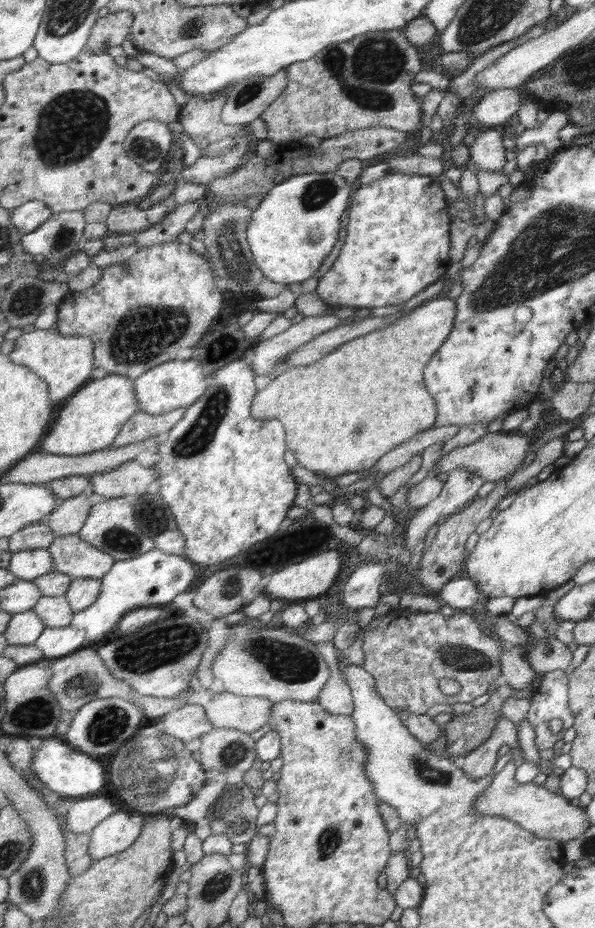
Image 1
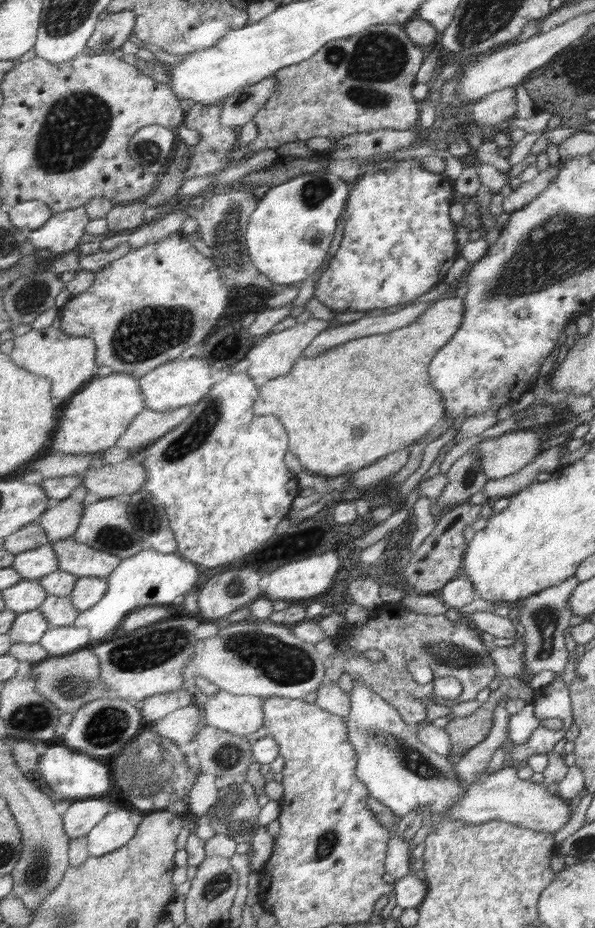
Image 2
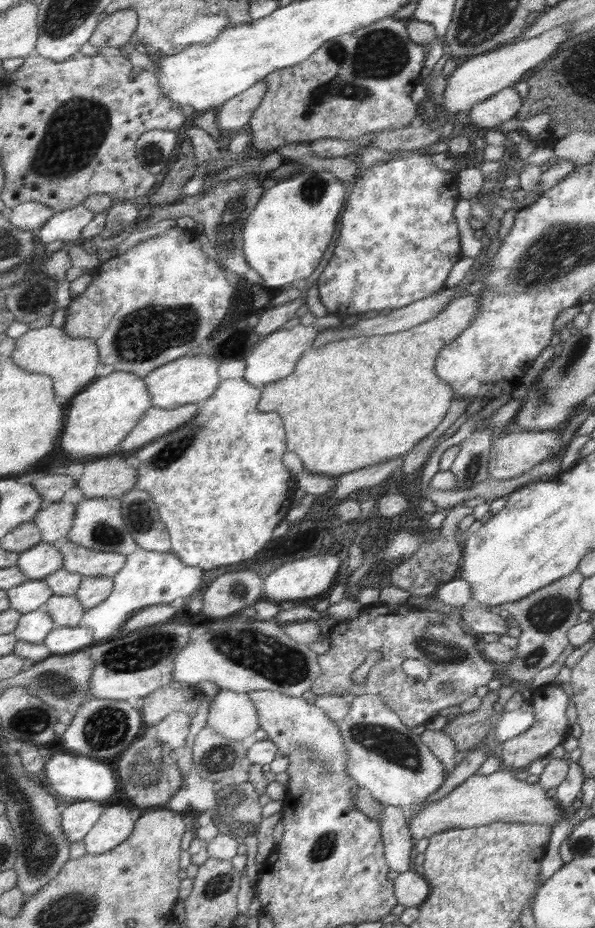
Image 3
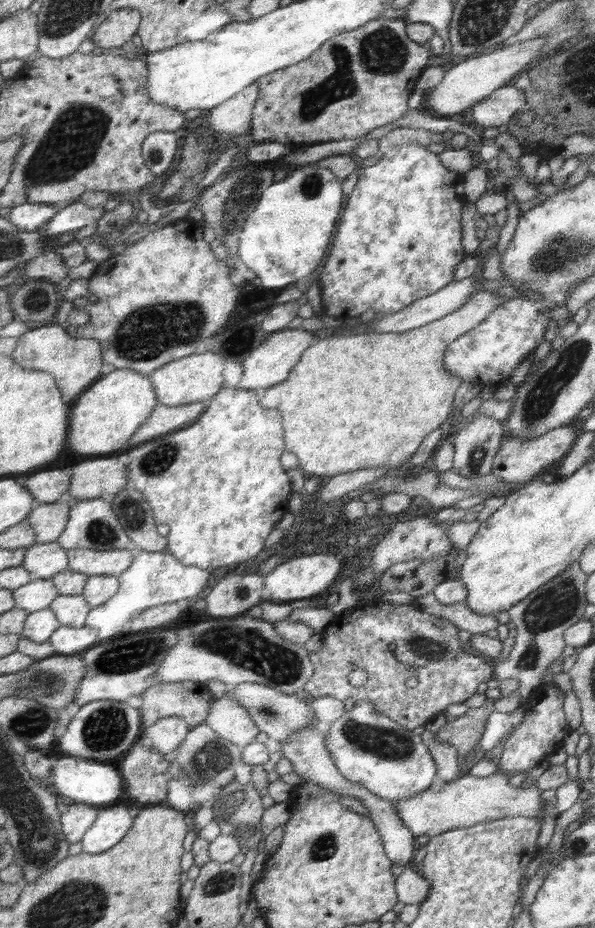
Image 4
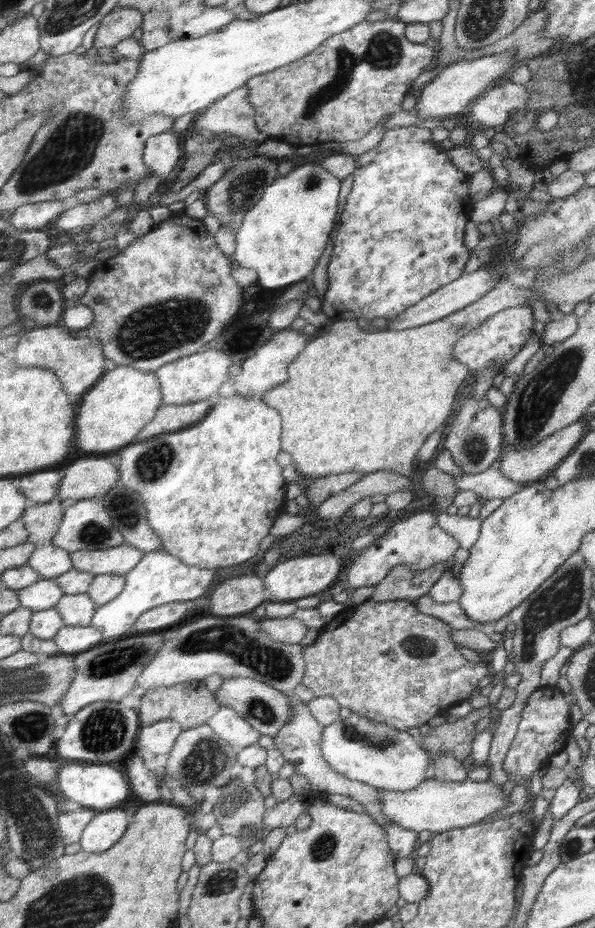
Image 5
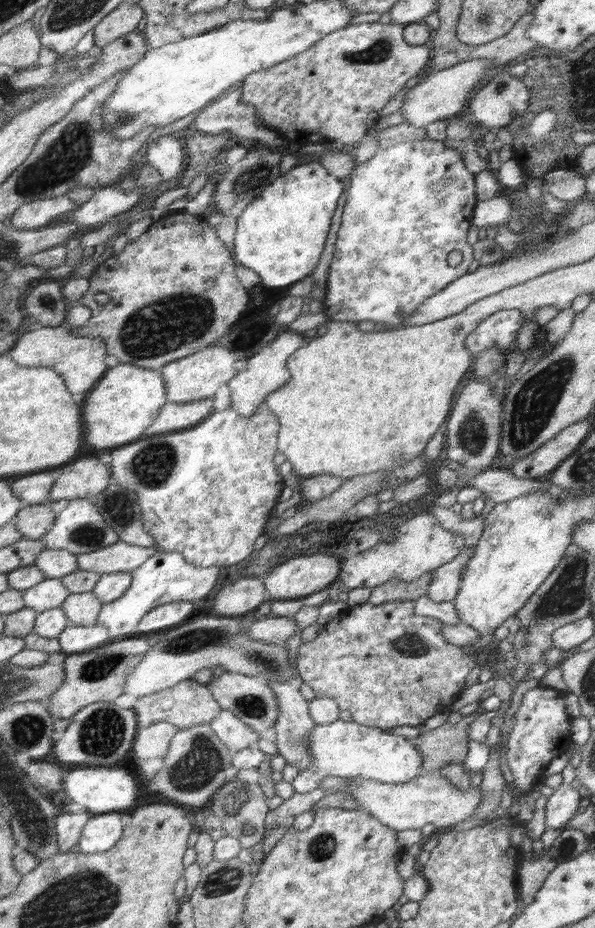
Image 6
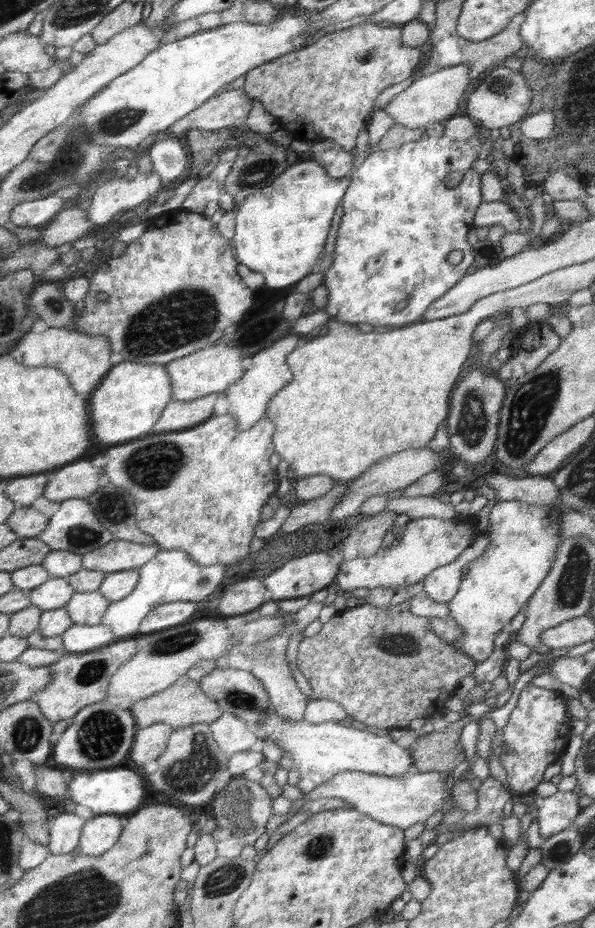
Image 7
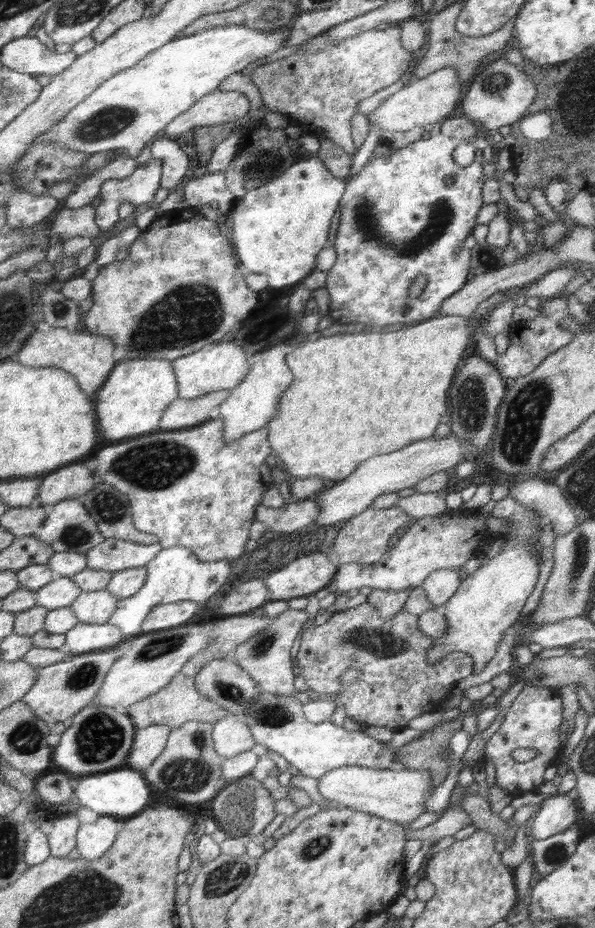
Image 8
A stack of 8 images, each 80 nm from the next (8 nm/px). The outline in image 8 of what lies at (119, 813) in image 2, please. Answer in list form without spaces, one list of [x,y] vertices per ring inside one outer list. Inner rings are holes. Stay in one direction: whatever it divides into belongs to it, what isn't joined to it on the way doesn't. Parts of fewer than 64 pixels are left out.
[[[100,816],[94,824],[82,824],[76,833],[76,850],[80,858],[94,860],[103,856],[114,844],[123,820]]]

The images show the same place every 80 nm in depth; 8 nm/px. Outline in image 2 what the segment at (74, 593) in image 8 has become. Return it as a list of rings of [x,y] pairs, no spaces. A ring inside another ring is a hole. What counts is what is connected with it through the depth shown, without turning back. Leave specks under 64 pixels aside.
[[[22,579],[10,588],[1,591],[5,608],[14,613],[24,613],[37,609],[48,596],[38,580]]]

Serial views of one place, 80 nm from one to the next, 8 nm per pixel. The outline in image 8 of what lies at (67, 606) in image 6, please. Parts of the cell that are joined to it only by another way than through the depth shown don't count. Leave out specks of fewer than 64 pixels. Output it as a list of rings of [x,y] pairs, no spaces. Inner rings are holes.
[[[106,588],[94,592],[84,592],[70,604],[70,608],[80,623],[108,623],[120,598],[112,596]]]

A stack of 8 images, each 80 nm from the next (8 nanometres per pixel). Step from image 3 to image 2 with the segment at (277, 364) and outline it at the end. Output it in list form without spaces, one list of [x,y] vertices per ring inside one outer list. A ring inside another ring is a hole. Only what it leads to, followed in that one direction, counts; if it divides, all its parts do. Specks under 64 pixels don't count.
[[[311,318],[305,322],[294,324],[282,332],[272,332],[261,338],[248,352],[246,359],[250,361],[250,367],[246,374],[250,375],[254,382],[261,379],[263,382],[275,379],[291,372],[296,362],[302,357],[302,352],[314,341],[320,332],[327,330],[330,326],[329,320]]]

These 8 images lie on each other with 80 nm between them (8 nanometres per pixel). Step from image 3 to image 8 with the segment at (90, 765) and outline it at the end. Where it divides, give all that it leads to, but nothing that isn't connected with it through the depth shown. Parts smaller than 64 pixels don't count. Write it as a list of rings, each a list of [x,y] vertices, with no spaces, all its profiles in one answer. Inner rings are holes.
[[[122,768],[116,772],[104,772],[96,776],[84,776],[77,780],[74,787],[73,800],[90,810],[96,810],[102,816],[134,816],[146,809],[150,798],[150,788],[142,774],[132,768]]]

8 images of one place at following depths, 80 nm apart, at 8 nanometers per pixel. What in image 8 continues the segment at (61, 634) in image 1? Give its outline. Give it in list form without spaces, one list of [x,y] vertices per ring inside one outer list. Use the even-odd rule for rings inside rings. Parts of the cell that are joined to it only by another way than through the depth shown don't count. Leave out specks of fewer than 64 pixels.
[[[78,623],[65,632],[64,636],[64,647],[74,655],[114,647],[126,640],[120,629],[110,623]]]

